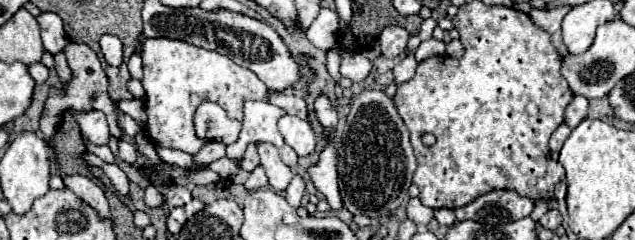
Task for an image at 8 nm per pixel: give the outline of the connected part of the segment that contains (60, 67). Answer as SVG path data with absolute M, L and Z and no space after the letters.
M58 53L58 55L54 57L54 63L56 63L56 73L58 73L62 85L68 87L68 83L72 81L72 71L70 71L70 67L68 67L68 63L66 63L66 57L64 57L62 53Z

